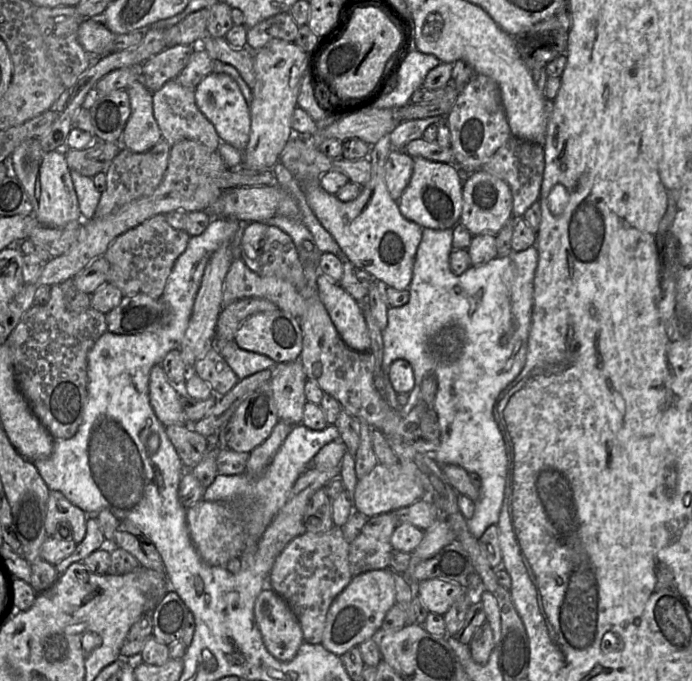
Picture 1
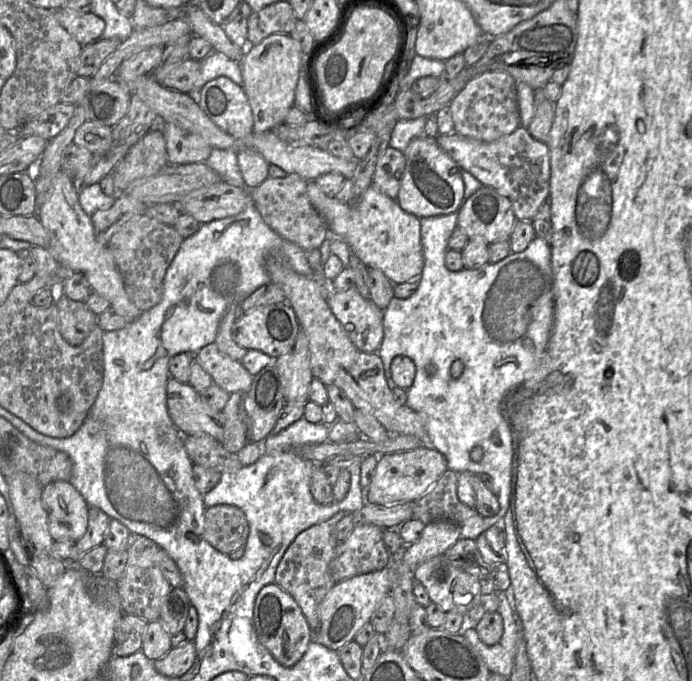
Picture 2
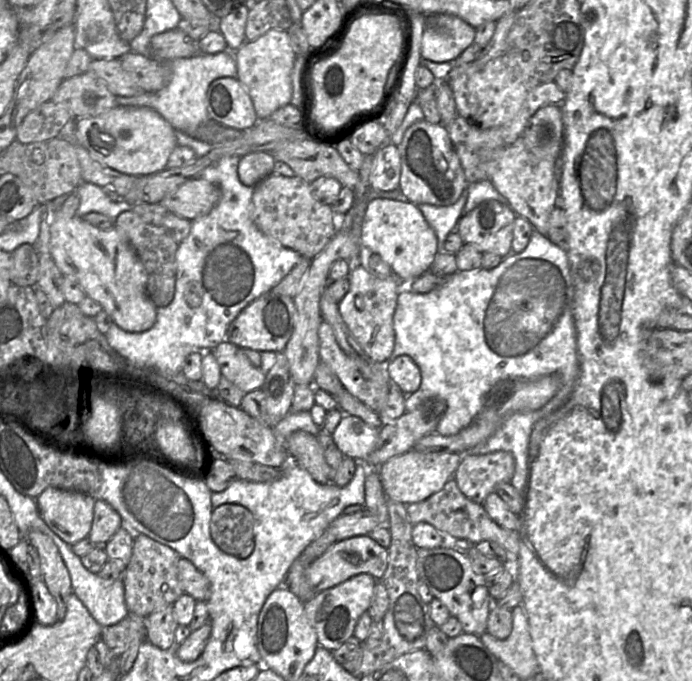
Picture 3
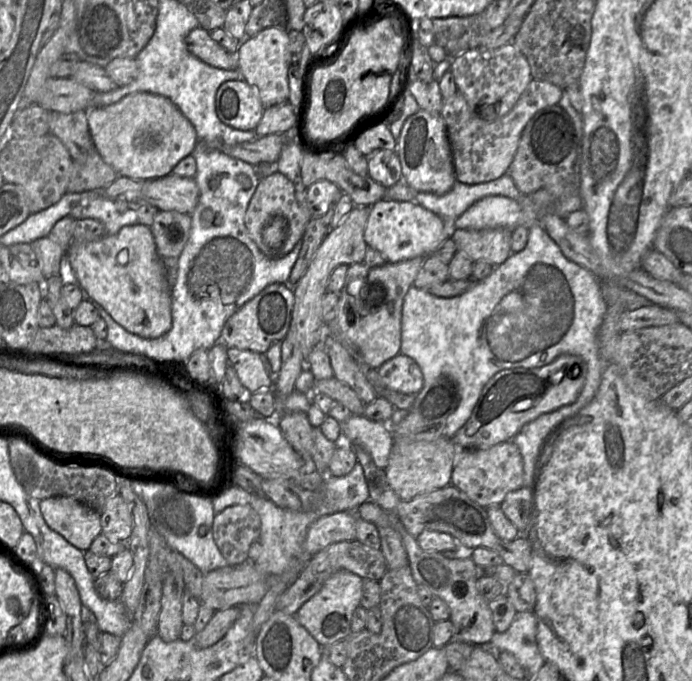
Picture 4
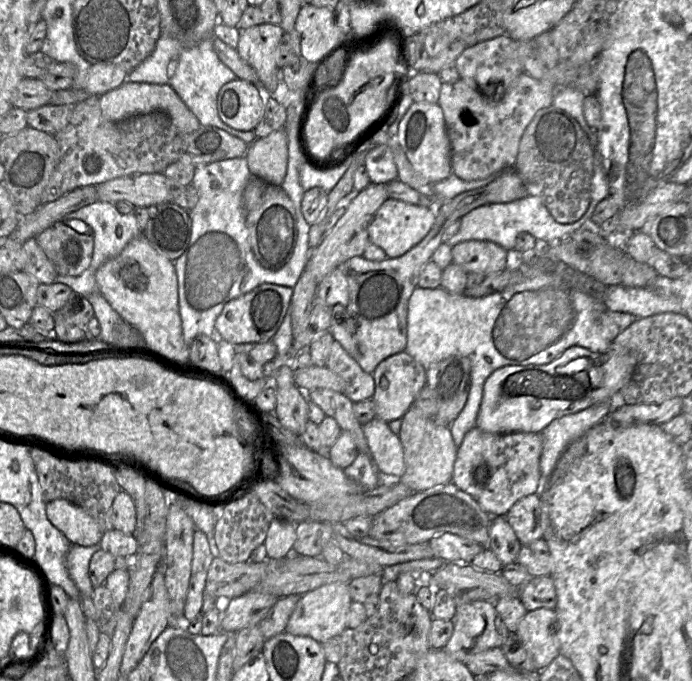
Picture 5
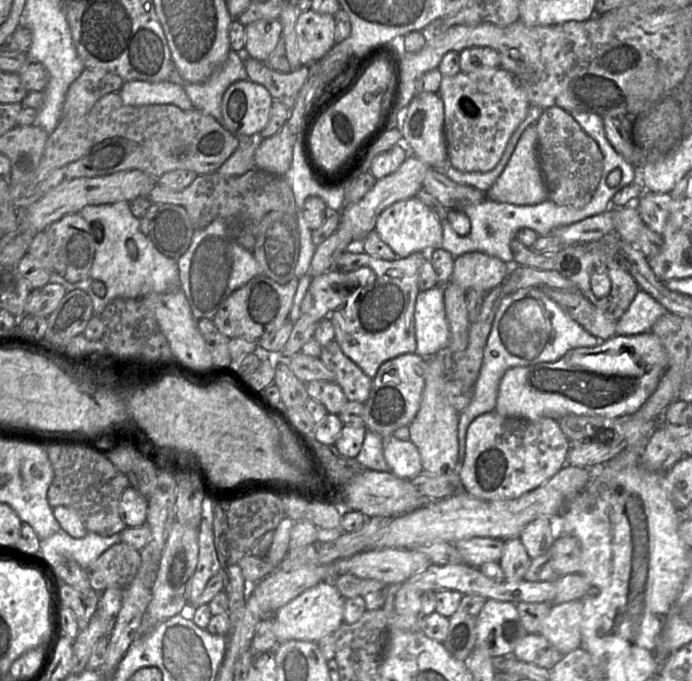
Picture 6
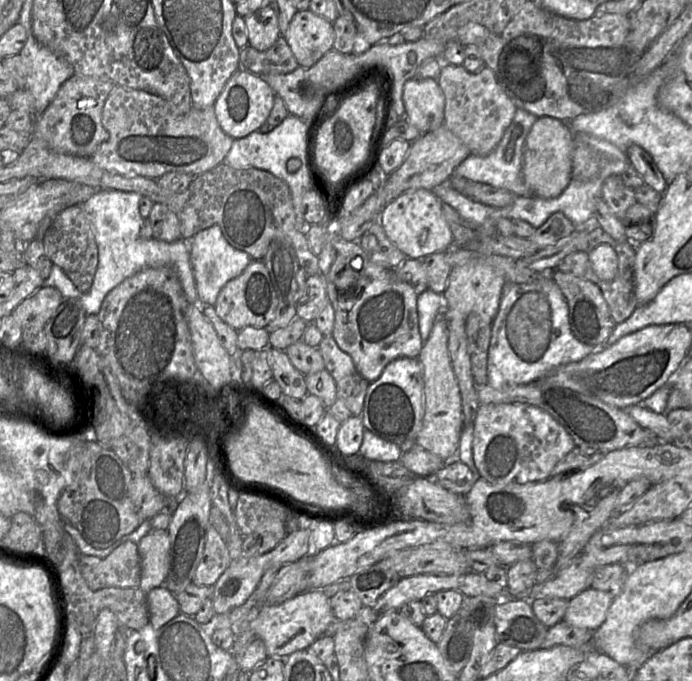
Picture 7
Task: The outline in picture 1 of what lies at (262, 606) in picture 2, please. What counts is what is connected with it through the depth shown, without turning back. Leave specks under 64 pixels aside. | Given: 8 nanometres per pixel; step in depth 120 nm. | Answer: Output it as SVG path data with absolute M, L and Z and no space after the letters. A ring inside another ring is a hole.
M271 587L259 594L255 618L269 652L281 661L293 660L304 642L303 631L289 605Z

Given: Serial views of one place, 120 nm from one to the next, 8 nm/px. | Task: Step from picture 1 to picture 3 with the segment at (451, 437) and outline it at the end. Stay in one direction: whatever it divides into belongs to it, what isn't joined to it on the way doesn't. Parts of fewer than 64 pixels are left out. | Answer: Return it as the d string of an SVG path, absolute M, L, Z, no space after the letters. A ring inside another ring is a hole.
M468 185L459 199L450 206L434 206L431 204L419 204L428 224L433 228L437 236L438 252L444 251L444 243L448 235L454 231L462 216L462 210L468 198ZM533 229L530 241L522 252L508 254L492 269L457 271L444 277L444 283L428 293L412 292L408 286L403 288L398 295L393 315L393 352L389 360L379 363L386 364L400 355L408 355L415 361L421 371L421 384L415 392L406 395L405 411L413 411L429 397L445 398L447 409L435 431L443 436L454 435L467 427L480 412L486 394L497 382L557 376L560 388L544 407L535 411L512 413L502 421L494 434L466 452L474 455L496 451L511 453L515 460L515 471L510 484L523 494L527 480L528 447L533 428L541 418L558 409L570 398L579 376L577 333L572 313L573 297L574 286L566 251Z

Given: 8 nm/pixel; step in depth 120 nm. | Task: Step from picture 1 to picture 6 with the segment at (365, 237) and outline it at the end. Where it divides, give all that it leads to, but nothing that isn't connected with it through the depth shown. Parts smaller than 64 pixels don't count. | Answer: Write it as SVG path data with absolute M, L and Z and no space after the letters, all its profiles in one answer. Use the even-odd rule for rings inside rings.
M415 196L398 201L386 208L379 215L374 230L398 258L405 258L416 252L430 252L441 248L443 239L442 222Z

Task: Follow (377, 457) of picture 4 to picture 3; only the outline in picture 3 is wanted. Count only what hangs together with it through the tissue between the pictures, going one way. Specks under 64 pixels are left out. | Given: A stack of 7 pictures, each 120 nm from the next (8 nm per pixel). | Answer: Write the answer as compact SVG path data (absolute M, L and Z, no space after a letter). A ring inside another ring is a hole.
M343 414L331 437L344 456L365 464L372 452L379 429L351 414Z

